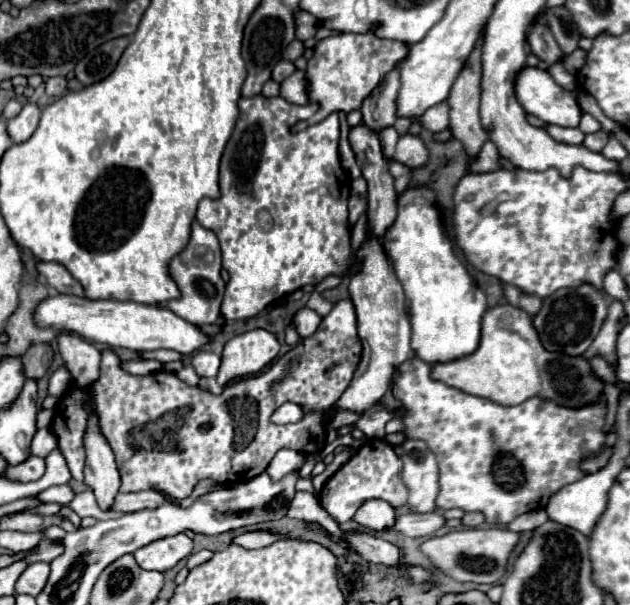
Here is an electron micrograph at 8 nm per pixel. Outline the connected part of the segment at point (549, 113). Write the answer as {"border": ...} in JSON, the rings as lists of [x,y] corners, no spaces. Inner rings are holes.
{"border":[[[523,68],[515,80],[515,92],[527,114],[541,118],[545,124],[577,128],[583,116],[575,96],[555,84],[549,72]]]}

